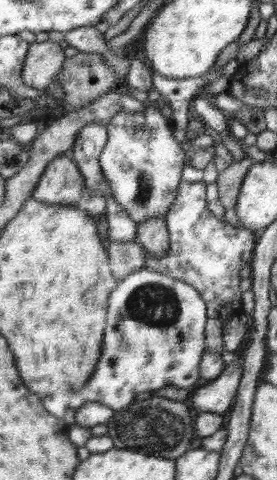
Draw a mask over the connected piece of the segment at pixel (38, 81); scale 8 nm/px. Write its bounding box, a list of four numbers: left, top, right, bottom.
[20,41,64,90]

